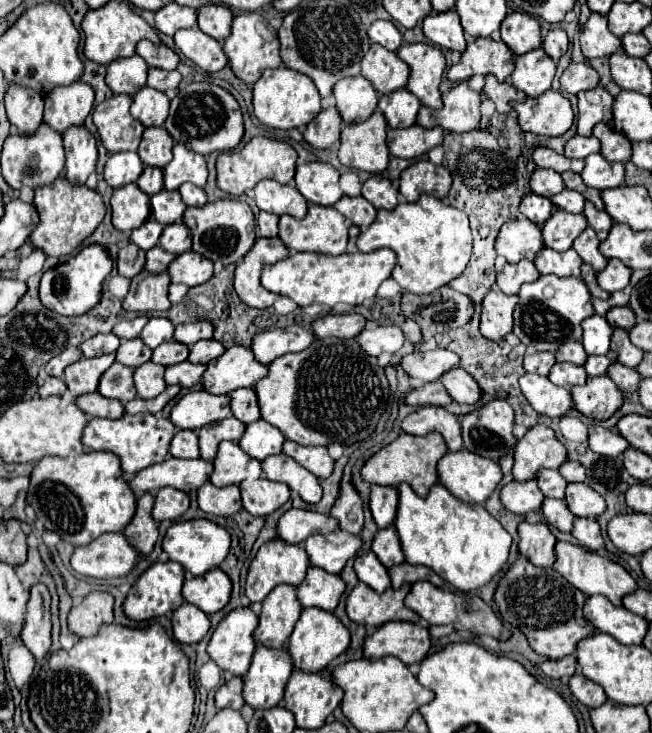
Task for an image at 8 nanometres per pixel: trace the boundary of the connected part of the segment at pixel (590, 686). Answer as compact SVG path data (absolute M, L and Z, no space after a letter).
M575 674L575 676L569 680L569 688L571 688L573 696L575 696L581 704L585 704L587 708L599 708L599 706L607 700L607 696L605 696L605 692L601 690L601 686L595 684L595 682L591 682L591 680L587 680L583 674Z

